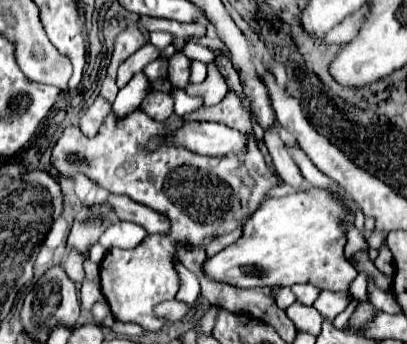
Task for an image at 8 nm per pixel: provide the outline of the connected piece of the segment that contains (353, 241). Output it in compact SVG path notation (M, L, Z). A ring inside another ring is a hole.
M347 222L345 224L345 228L347 228L347 244L345 244L345 260L351 264L351 266L355 266L355 262L351 260L353 258L353 254L357 254L357 252L361 252L361 250L365 250L367 246L365 246L365 240L363 240L363 235L351 222Z

